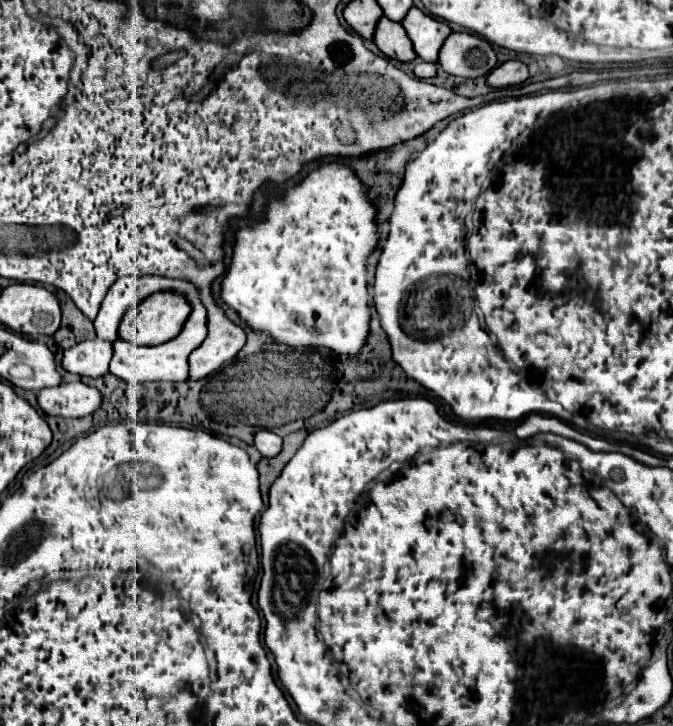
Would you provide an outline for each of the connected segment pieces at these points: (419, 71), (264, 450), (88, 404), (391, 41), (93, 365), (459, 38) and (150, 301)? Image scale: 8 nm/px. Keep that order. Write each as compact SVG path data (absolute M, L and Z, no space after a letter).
M418 62L416 68L414 68L414 74L418 78L432 78L436 74L436 64L430 64L430 62Z
M258 430L258 434L254 436L254 446L258 448L258 452L266 458L274 458L280 454L282 450L282 438L276 436L270 430Z
M68 382L36 392L38 408L50 416L80 418L92 414L100 406L100 392L82 382Z
M380 18L374 32L374 44L388 56L400 62L412 62L416 58L412 50L412 42L406 36L406 30L402 24L392 22L388 18Z
M84 340L64 350L62 368L80 376L98 378L108 372L110 358L112 358L112 342Z
M452 32L440 48L438 64L448 74L478 78L492 72L496 66L496 54L484 38L470 32Z
M174 292L152 294L150 298L146 298L144 302L138 302L136 306L132 306L124 314L124 318L118 326L118 338L124 338L136 346L164 344L164 342L168 342L180 334L188 314L190 314L190 304L184 300L182 294L174 294Z

